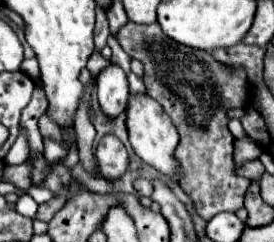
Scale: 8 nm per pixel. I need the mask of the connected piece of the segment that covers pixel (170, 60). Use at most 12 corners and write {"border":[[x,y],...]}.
{"border":[[156,22],[116,40],[180,134],[178,184],[198,216],[240,210],[228,110],[242,66],[174,42]]}

